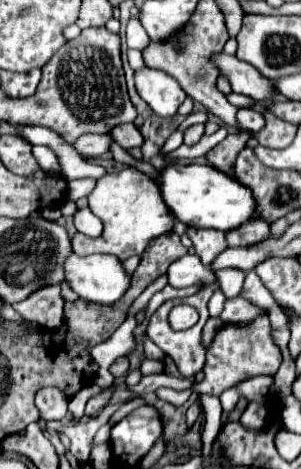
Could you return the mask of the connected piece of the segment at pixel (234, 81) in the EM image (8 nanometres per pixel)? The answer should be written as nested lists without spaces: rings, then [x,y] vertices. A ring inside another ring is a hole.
[[[219,54],[215,56],[215,64],[219,66],[221,74],[229,78],[233,92],[251,96],[253,100],[265,102],[275,92],[273,82],[265,76],[261,76],[253,66],[247,66],[247,62],[241,62],[235,56]]]

